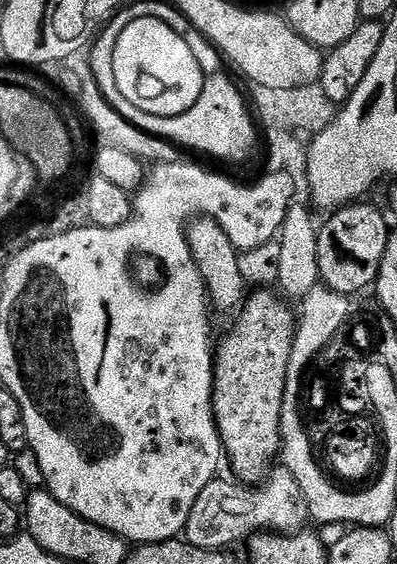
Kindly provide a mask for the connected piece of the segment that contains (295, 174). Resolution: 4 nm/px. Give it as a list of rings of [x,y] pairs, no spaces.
[[[252,85],[249,102],[257,119],[261,138],[267,141],[267,158],[274,169],[287,174],[297,188],[307,185],[307,149],[311,142],[330,124],[337,113],[336,103],[325,96],[322,85],[297,88],[265,88]]]

